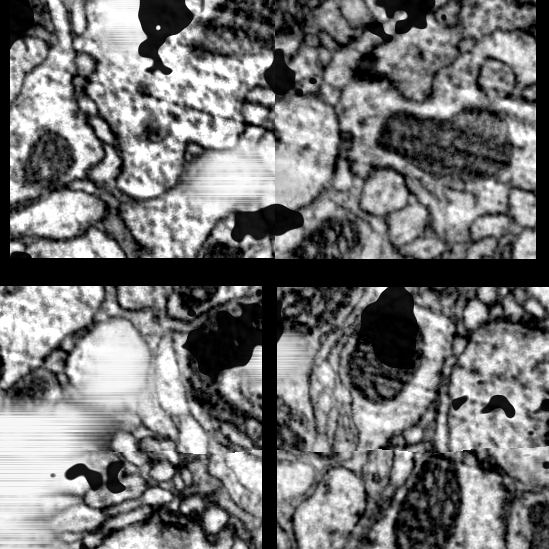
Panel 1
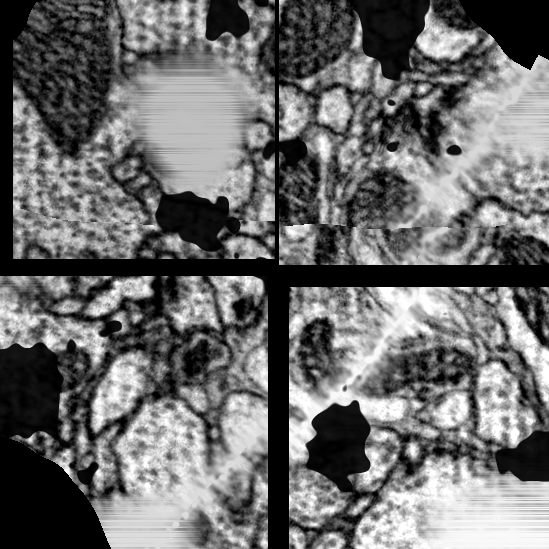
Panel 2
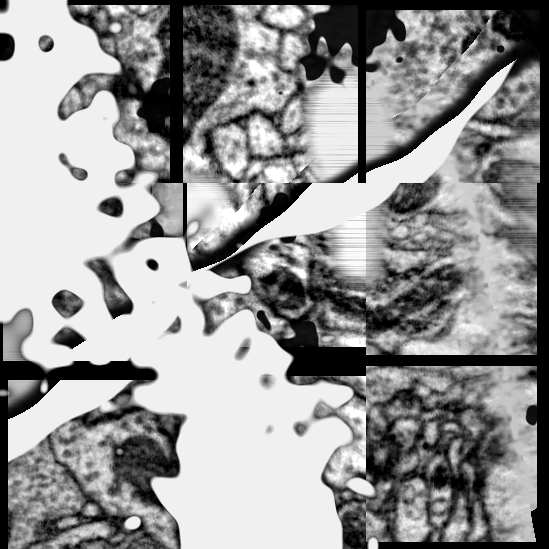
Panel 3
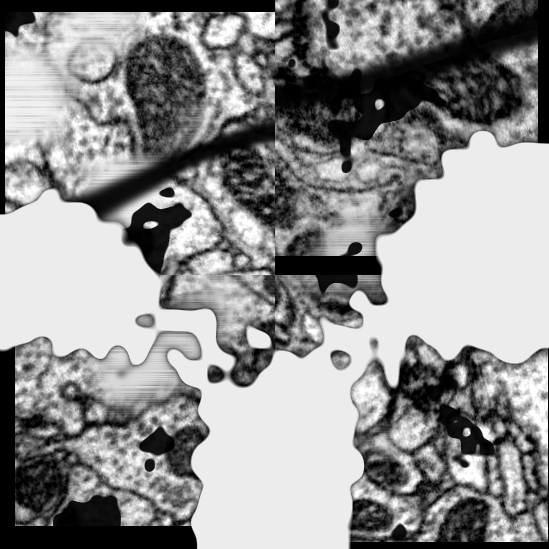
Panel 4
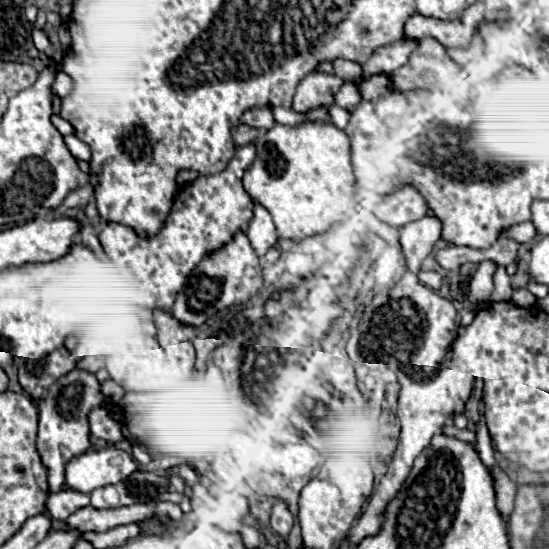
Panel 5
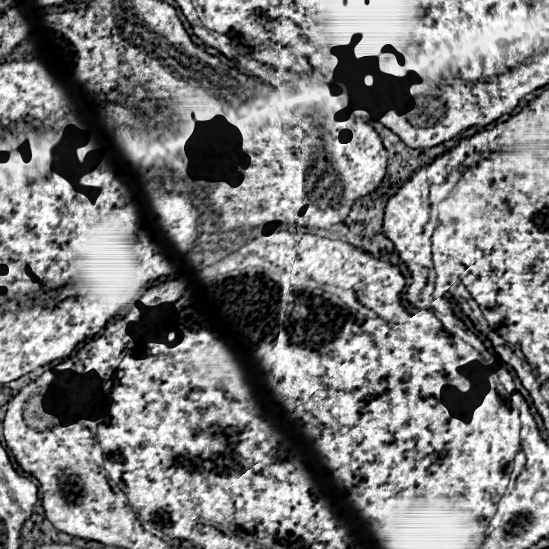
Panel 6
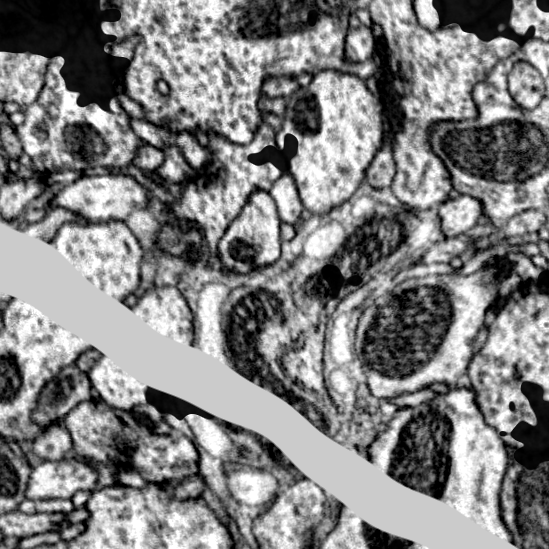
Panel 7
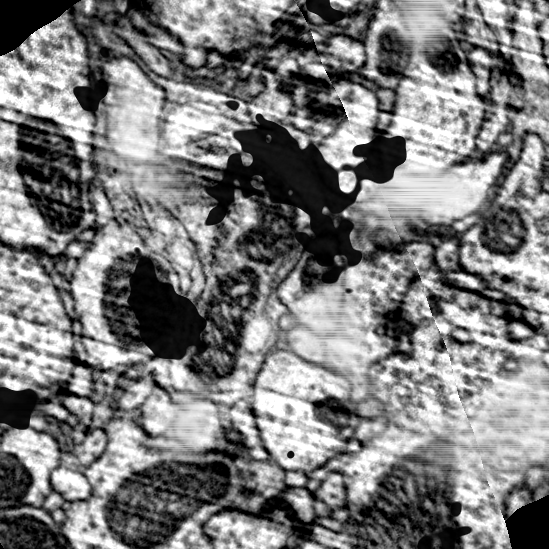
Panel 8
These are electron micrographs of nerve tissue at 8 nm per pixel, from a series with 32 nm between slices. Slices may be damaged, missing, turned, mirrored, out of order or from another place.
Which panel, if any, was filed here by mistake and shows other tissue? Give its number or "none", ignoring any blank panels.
6

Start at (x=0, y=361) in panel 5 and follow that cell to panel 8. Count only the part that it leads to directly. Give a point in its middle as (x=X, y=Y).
(x=480, y=62)

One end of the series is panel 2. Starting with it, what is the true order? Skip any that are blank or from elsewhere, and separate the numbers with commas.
2, 7, 4, 8, 1, 3, 5

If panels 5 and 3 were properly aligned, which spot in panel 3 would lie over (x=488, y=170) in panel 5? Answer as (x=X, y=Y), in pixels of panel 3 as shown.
(x=217, y=48)

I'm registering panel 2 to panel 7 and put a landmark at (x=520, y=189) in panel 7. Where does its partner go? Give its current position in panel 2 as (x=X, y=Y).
(x=355, y=49)

